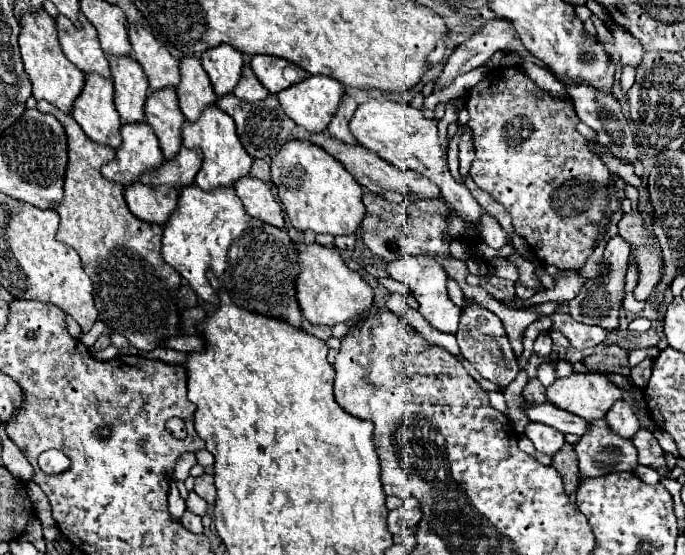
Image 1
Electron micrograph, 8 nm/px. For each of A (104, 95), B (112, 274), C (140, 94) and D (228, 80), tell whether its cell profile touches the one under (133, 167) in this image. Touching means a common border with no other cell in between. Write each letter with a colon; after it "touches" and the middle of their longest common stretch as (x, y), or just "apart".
A: touches (121, 137)
B: touches (105, 177)
C: touches (133, 123)
D: apart

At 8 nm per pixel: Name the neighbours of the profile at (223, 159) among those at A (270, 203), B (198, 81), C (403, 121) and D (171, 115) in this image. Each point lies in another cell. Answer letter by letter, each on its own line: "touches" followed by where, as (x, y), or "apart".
A: touches (239, 179)
B: touches (200, 115)
C: apart
D: touches (181, 134)

